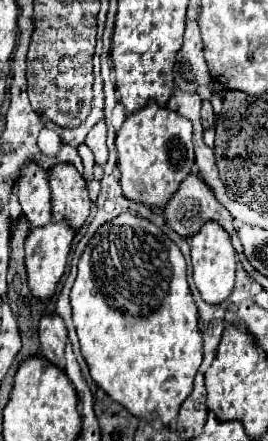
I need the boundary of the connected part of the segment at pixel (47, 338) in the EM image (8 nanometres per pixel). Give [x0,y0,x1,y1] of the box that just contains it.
[39,315,67,367]

